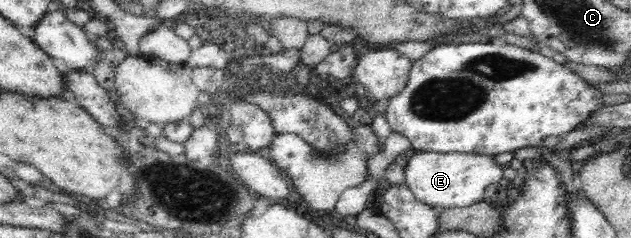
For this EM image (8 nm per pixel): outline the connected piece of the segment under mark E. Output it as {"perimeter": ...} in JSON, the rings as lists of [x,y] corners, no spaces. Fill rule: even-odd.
{"perimeter":[[[411,152],[404,167],[404,182],[413,196],[435,209],[465,208],[482,200],[485,186],[499,182],[501,166],[489,153],[471,152]]]}

